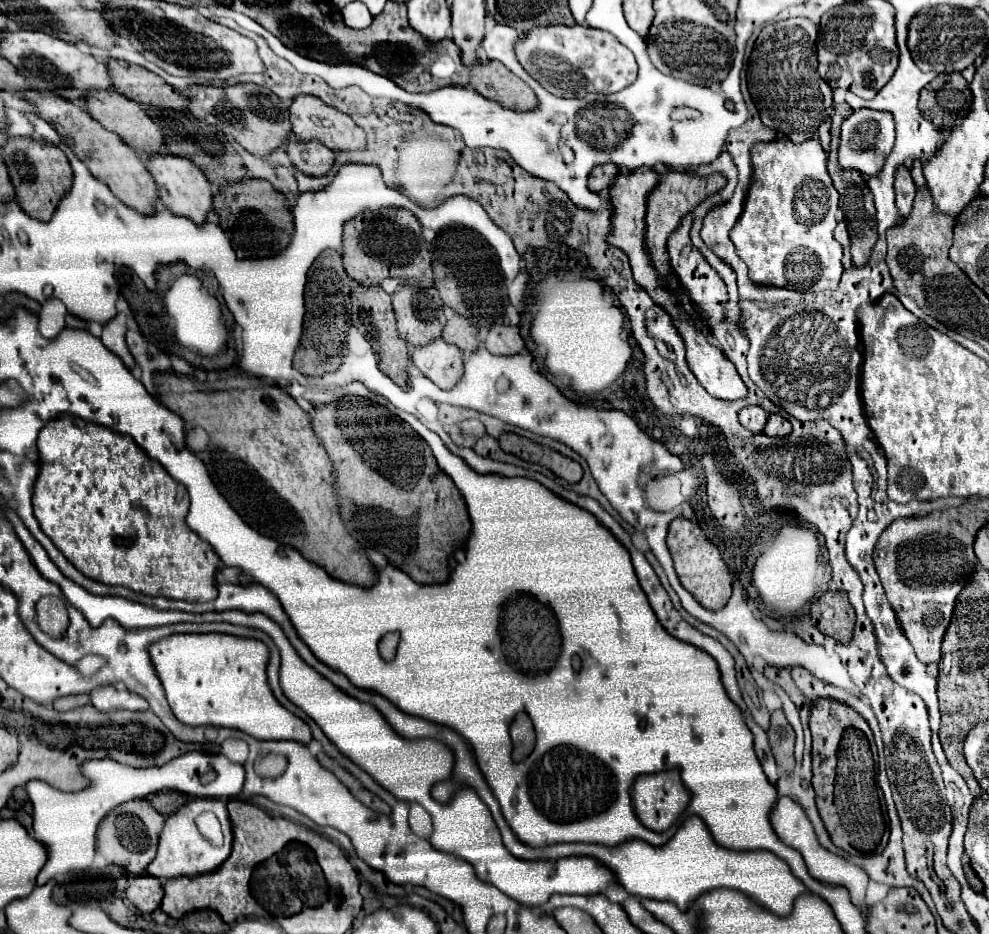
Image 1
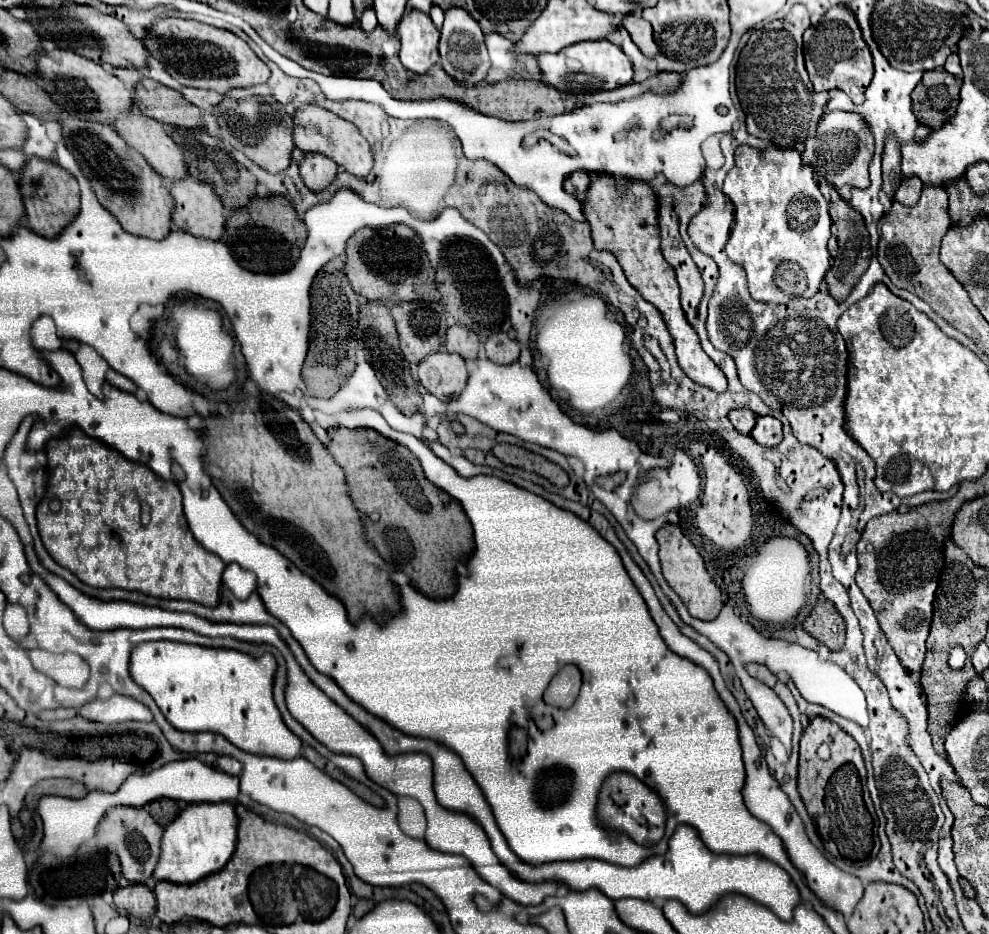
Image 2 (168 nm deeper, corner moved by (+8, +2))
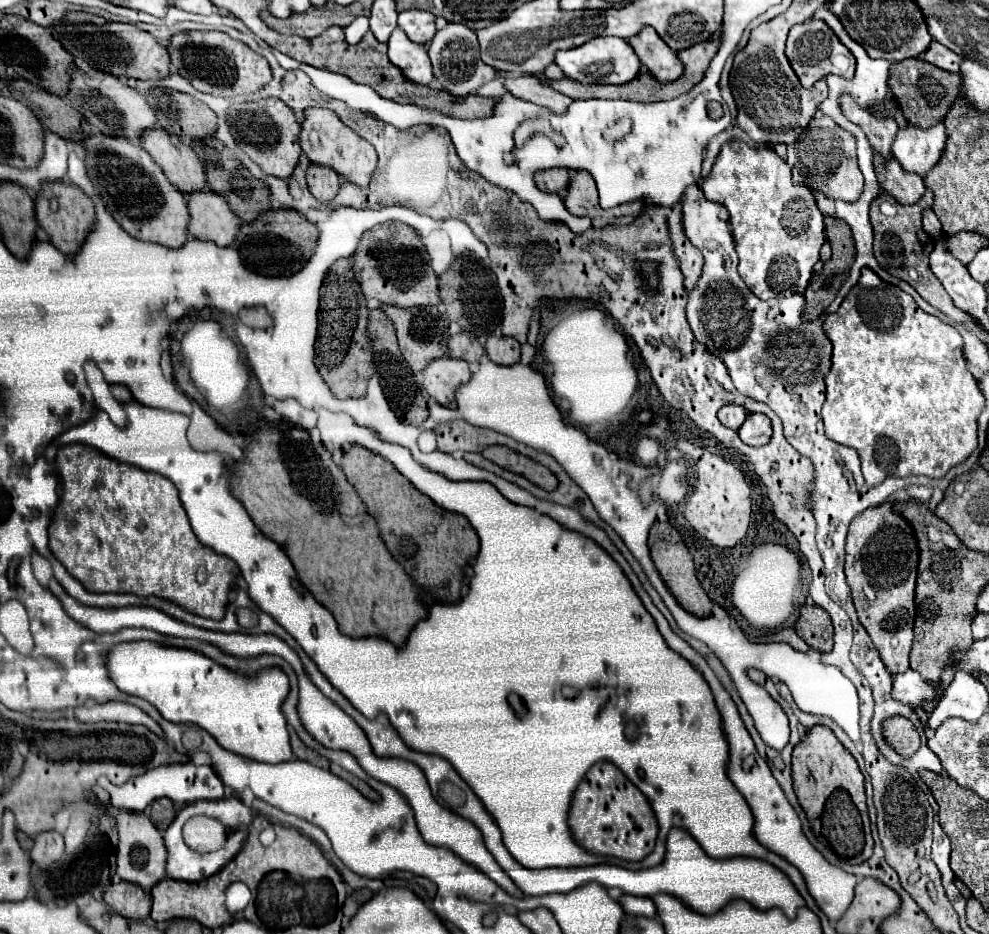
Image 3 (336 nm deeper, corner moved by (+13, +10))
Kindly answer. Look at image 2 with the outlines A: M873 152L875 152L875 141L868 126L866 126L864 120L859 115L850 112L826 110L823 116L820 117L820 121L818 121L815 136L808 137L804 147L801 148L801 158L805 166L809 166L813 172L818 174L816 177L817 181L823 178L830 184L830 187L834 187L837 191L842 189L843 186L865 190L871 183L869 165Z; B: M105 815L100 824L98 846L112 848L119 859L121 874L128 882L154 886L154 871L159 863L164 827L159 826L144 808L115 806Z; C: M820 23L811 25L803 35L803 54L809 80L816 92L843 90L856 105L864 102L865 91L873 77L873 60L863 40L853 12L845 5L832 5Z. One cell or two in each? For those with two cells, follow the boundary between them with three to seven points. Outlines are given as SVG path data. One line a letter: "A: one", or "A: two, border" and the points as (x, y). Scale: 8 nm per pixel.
A: one
B: one
C: one

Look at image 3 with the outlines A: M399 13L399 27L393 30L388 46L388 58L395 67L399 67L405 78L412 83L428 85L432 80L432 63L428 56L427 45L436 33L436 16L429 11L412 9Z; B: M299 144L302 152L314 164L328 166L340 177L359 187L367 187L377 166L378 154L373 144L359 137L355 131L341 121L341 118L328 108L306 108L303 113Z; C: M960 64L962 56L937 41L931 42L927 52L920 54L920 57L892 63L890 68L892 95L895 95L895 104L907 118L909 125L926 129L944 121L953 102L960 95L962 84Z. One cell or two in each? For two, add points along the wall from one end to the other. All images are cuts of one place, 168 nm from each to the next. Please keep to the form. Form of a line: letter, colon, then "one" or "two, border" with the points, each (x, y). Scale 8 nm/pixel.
A: two, border (397, 27), (410, 39), (426, 46)
B: one
C: two, border (919, 58), (942, 69), (959, 73)

